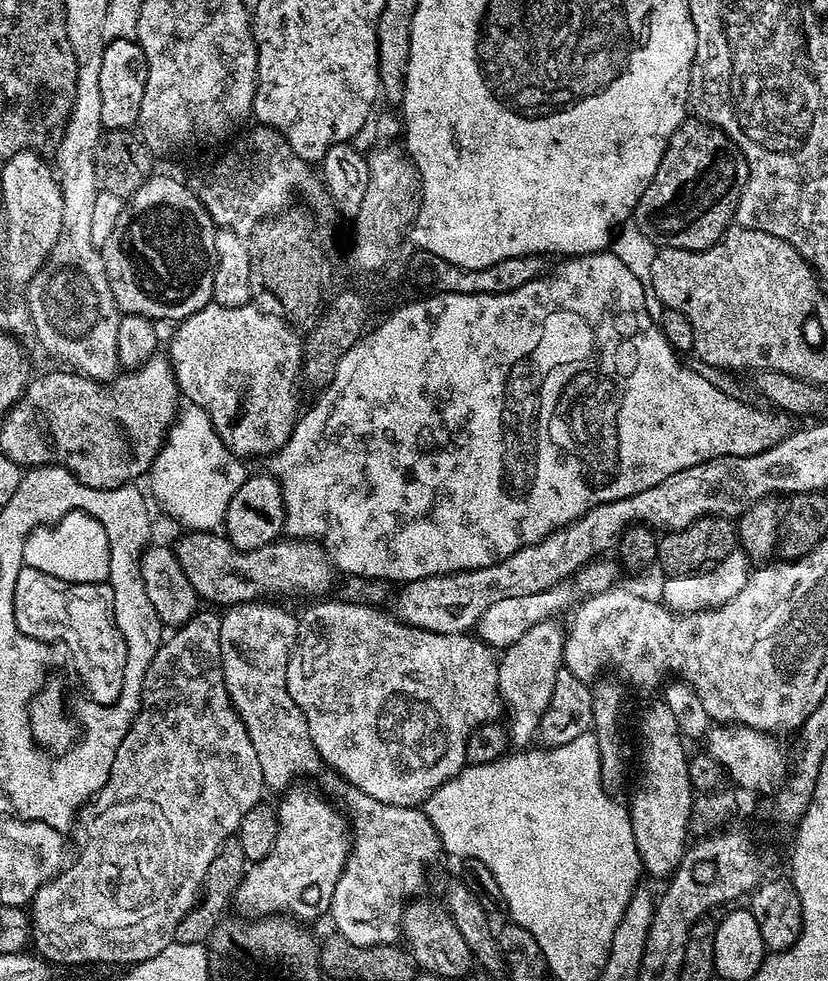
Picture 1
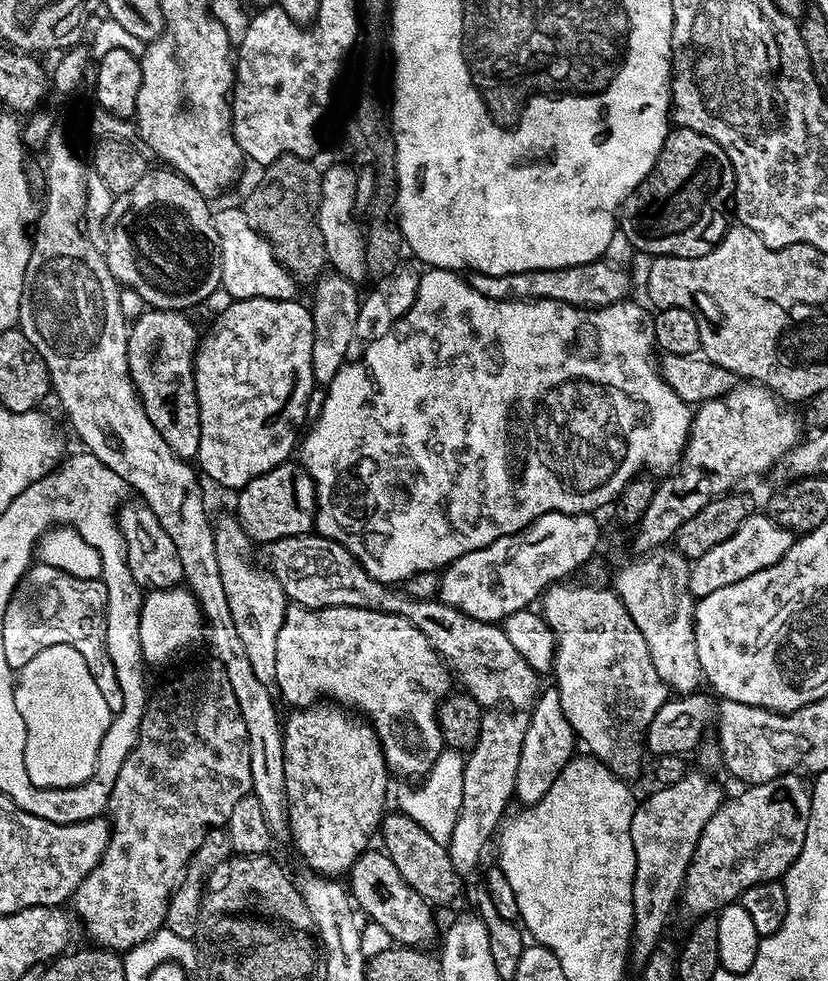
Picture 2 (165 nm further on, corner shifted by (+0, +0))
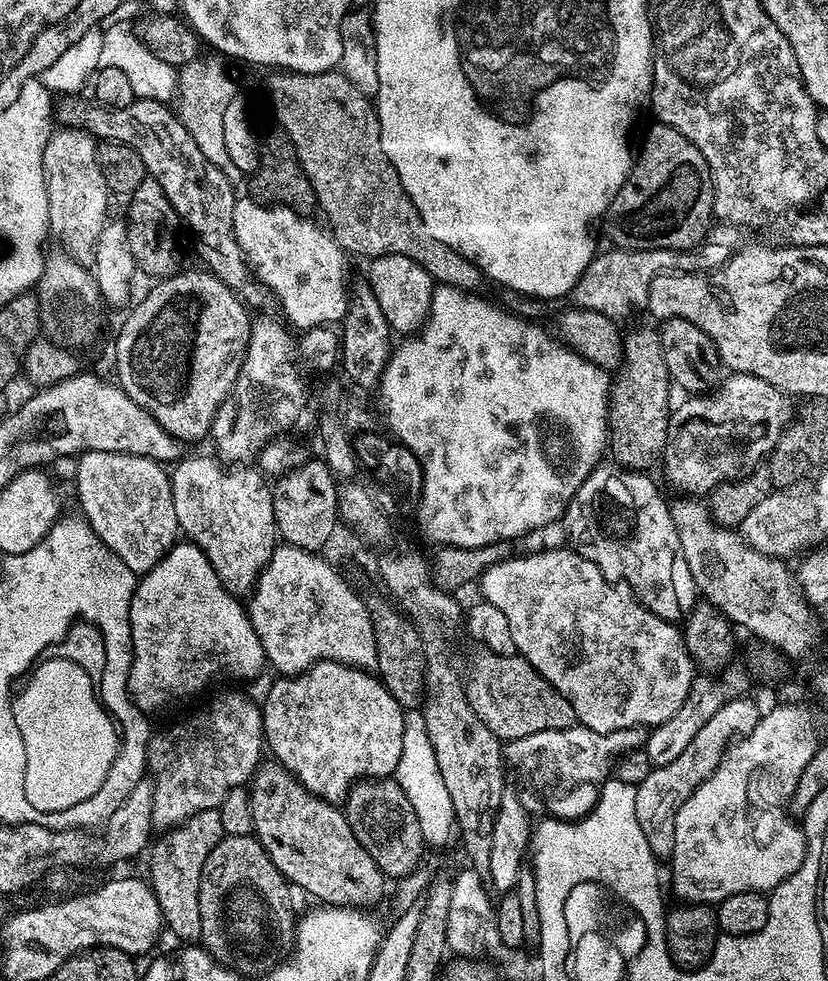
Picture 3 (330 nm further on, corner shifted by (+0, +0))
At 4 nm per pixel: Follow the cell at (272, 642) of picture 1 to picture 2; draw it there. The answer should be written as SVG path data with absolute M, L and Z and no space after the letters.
M235 515L215 517L214 550L218 550L218 570L222 570L222 587L226 589L226 603L230 605L230 614L234 614L234 627L238 629L238 638L242 638L242 647L250 658L254 675L262 683L272 686L276 683L278 666L278 630L282 630L286 597L282 586L263 567L255 568L247 556L254 549L254 542L242 530Z

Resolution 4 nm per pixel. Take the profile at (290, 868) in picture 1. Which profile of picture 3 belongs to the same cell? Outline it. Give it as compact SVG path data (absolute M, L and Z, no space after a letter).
M323 660L299 676L276 678L268 697L262 700L264 742L273 752L275 763L284 767L300 785L328 804L339 805L347 801L353 784L369 778L388 778L402 758L402 734L405 709L386 690L375 675L367 671Z

